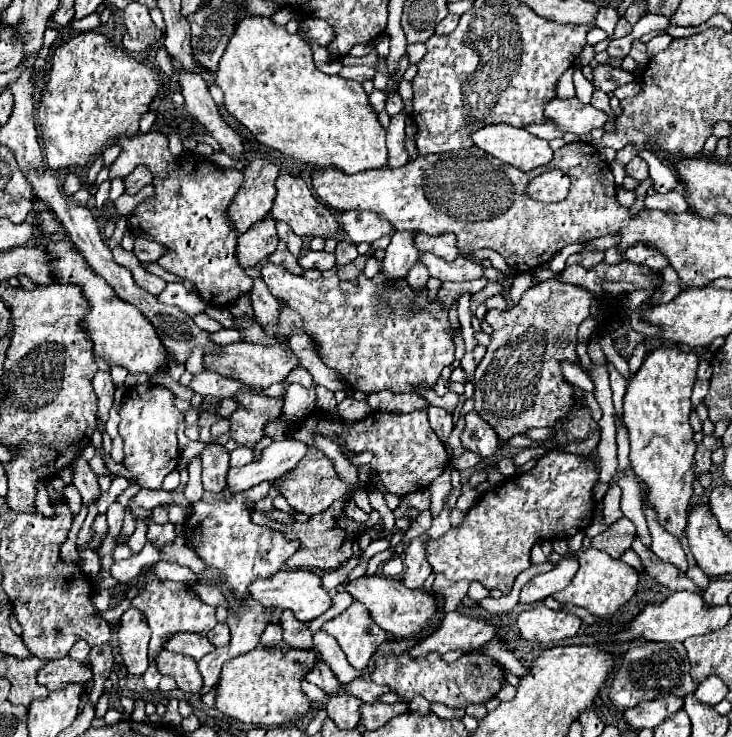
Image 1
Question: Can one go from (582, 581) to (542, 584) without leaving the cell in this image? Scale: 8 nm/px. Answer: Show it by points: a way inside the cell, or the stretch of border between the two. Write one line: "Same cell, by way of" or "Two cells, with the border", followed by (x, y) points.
Two cells, with the border (552, 596), (556, 591), (561, 591), (566, 585), (569, 585), (572, 577), (578, 571), (578, 560), (572, 555)

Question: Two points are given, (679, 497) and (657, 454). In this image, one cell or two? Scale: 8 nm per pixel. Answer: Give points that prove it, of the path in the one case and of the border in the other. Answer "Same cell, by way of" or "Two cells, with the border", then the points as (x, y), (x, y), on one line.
Same cell, by way of (658, 481)

